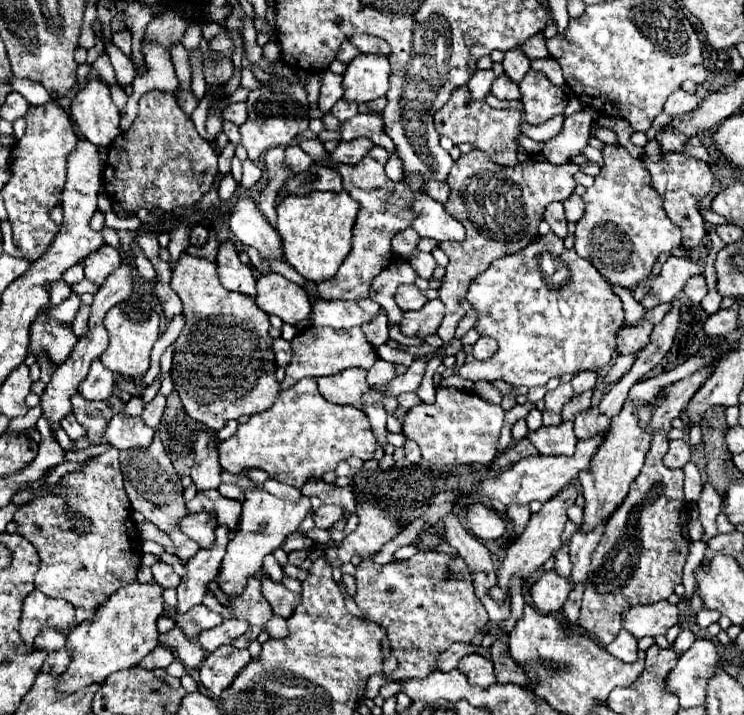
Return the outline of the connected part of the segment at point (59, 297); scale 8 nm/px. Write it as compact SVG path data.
M56 281L50 285L50 303L52 305L60 305L62 301L66 301L70 295L62 295L62 281Z

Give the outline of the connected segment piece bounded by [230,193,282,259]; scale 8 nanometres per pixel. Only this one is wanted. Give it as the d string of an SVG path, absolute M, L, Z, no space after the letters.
M248 193L240 195L234 205L230 213L230 229L238 241L258 249L264 259L282 259L278 231L270 227L266 217L258 211L256 201Z

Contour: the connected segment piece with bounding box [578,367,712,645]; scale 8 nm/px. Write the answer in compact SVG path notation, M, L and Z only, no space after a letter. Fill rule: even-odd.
M700 369L694 375L662 387L656 397L656 409L650 415L646 433L650 433L652 443L646 453L644 467L640 475L632 481L624 503L610 515L606 531L600 545L592 553L590 571L584 581L584 599L578 625L592 635L600 645L608 645L616 639L620 631L622 611L634 605L652 605L668 599L674 587L682 583L682 567L688 557L688 503L684 499L684 473L678 469L668 469L662 463L668 451L668 431L672 429L672 419L694 397L696 389L706 381L712 369Z

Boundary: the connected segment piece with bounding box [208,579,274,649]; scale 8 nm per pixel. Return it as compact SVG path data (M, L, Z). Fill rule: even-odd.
M250 579L248 585L246 585L246 589L244 589L244 593L242 593L240 597L232 599L232 601L228 601L228 599L220 593L220 589L216 587L214 581L208 585L208 591L212 591L224 607L236 609L236 617L238 617L238 619L246 619L246 621L250 623L250 629L248 629L248 633L246 633L248 641L240 641L240 639L238 639L238 641L234 641L234 647L240 647L240 649L242 649L242 647L248 647L248 643L260 635L260 631L266 627L266 623L268 623L268 621L272 619L272 615L274 615L272 607L268 607L268 601L264 599L264 595L262 595L262 591L260 591L260 579Z

